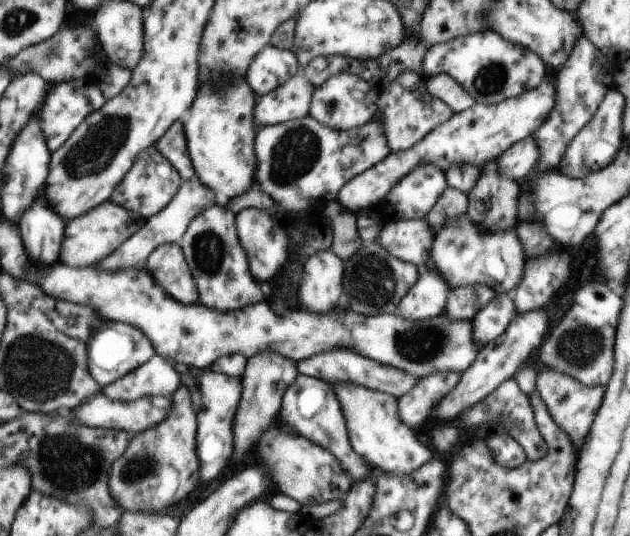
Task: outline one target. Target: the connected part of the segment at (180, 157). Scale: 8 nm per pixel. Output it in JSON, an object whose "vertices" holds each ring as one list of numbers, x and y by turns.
{"vertices":[[183,119,173,122,155,146,171,162,183,182,196,175,188,152]]}

